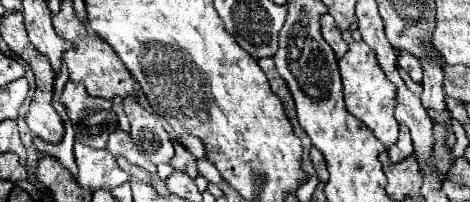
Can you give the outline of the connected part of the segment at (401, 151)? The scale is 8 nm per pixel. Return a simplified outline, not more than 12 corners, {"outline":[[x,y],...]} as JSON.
{"outline":[[399,126],[399,140],[387,150],[401,162],[413,154],[409,128]]}

